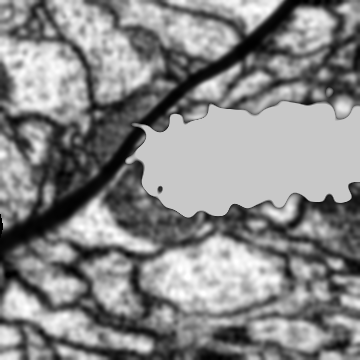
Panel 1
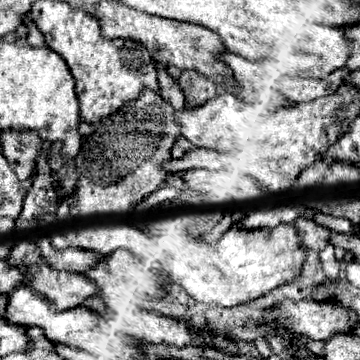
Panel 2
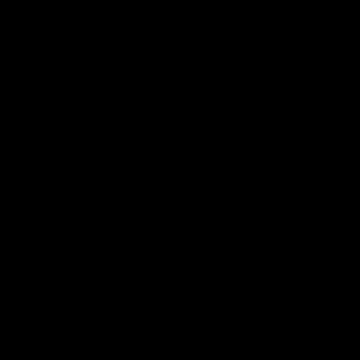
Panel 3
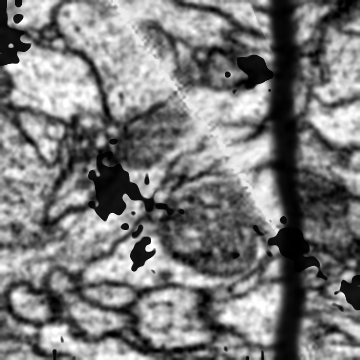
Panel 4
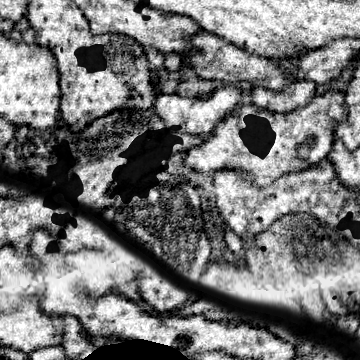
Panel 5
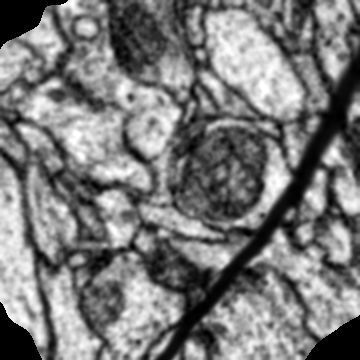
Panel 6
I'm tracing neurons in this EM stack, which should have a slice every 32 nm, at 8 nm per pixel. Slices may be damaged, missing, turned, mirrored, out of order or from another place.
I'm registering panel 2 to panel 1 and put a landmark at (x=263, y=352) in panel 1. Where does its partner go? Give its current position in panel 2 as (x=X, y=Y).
(x=273, y=339)

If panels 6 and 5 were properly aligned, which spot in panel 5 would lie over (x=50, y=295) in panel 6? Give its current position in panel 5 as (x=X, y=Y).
(x=159, y=16)

